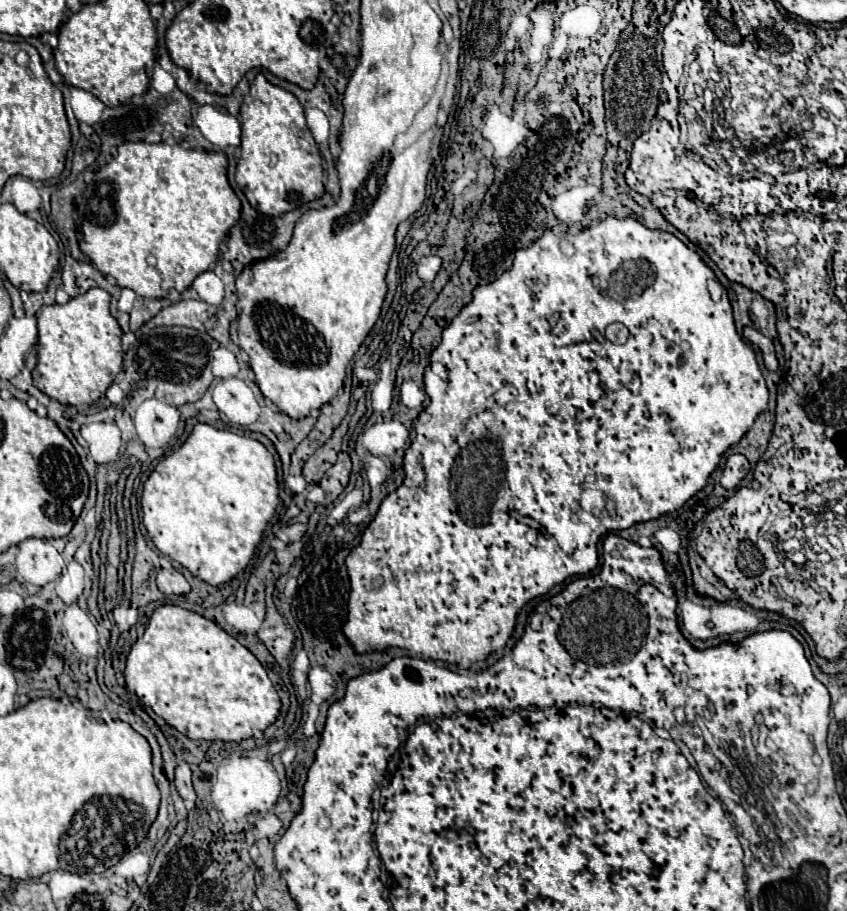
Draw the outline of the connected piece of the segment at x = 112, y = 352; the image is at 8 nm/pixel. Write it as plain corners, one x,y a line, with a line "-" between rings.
102,288
70,298
66,304
42,306
38,318
38,362
32,372
34,386
60,404
90,406
94,404
122,370
122,328
110,314
112,296

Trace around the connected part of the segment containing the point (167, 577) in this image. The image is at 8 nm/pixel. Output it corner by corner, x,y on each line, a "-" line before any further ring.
176,568
160,570
156,576
156,584
158,584
160,592
164,592
164,594
188,594
190,592
190,584

